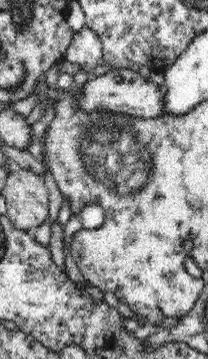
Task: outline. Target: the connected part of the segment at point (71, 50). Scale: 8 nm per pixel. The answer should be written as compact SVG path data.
M87 26L75 31L67 47L65 59L78 64L87 76L92 74L94 77L95 68L102 62L102 44L97 33Z

